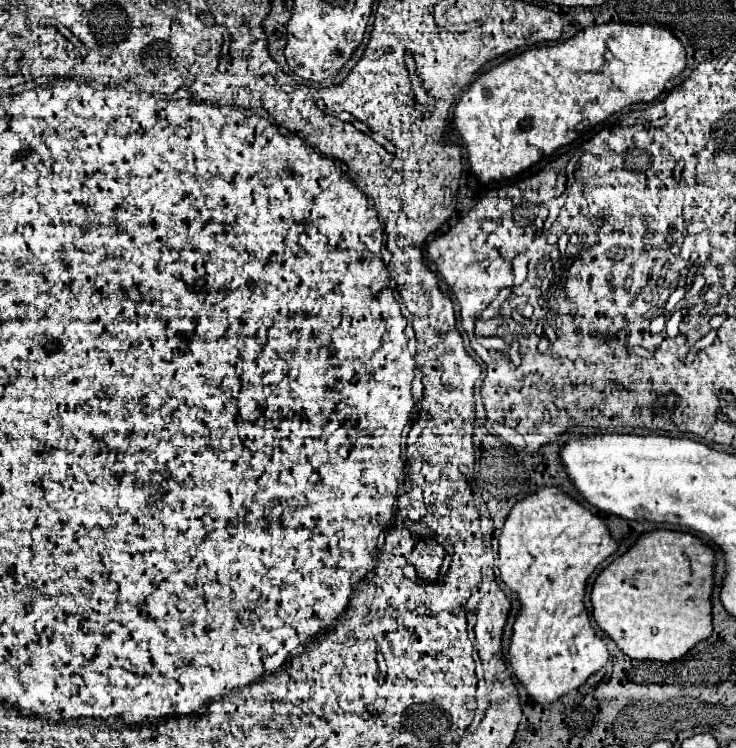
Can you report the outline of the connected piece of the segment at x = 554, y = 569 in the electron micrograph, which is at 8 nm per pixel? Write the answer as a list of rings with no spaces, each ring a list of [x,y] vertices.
[[[558,487],[540,489],[534,495],[528,495],[524,501],[518,501],[506,517],[498,541],[500,577],[506,589],[512,591],[520,603],[508,647],[510,665],[528,695],[540,705],[550,705],[562,695],[582,687],[588,677],[602,669],[608,661],[608,649],[602,639],[596,637],[588,619],[588,611],[584,607],[584,587],[596,565],[610,557],[616,551],[618,543],[610,537],[600,517],[590,513]]]

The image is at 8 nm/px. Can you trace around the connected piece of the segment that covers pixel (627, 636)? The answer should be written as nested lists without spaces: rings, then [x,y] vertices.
[[[654,529],[642,533],[638,541],[608,567],[600,571],[592,587],[592,617],[596,625],[620,647],[630,659],[674,661],[686,655],[698,641],[712,633],[712,575],[714,553],[692,533]]]

